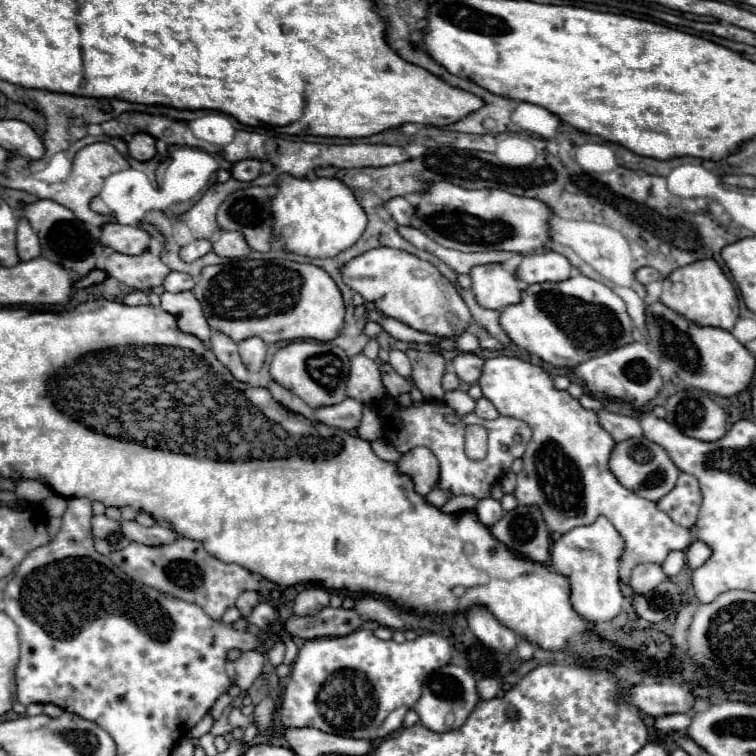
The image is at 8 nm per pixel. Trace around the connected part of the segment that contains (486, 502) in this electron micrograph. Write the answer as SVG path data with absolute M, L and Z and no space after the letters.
M493 497L481 499L481 501L477 503L475 511L477 511L479 521L481 521L483 525L487 525L487 527L491 527L493 523L497 523L497 519L501 519L501 515L503 515L501 503L499 503L497 499L493 499Z

